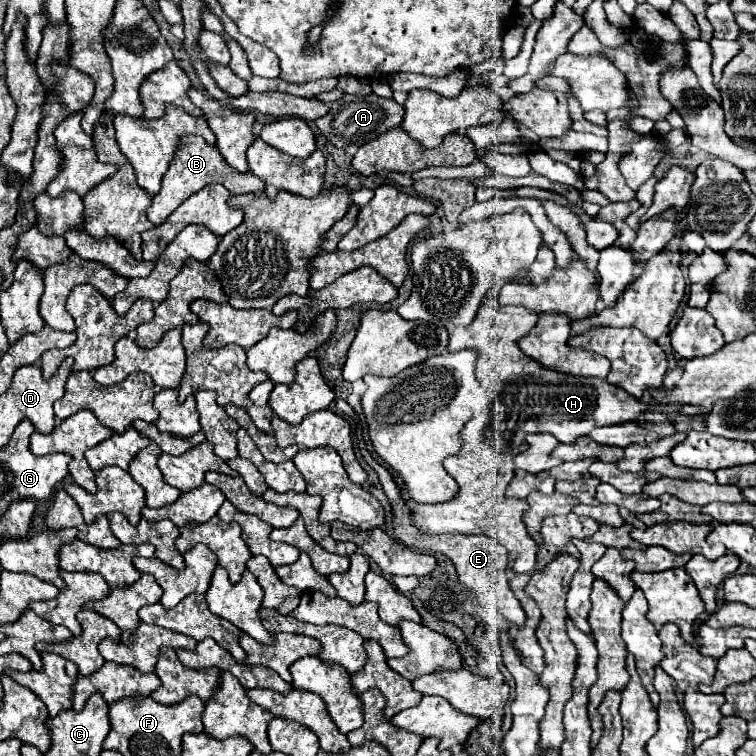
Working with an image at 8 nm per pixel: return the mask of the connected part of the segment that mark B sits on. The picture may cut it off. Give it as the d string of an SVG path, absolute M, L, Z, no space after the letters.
M182 137L182 145L180 151L176 153L174 161L170 163L168 173L162 179L162 189L158 195L152 197L152 207L148 209L148 219L152 219L152 223L162 225L172 211L182 205L190 195L198 193L202 187L206 187L208 183L222 183L232 195L246 195L246 193L262 193L266 189L264 181L258 179L252 173L236 173L234 167L230 167L224 157L220 155L220 151L214 145L208 145L202 137Z

